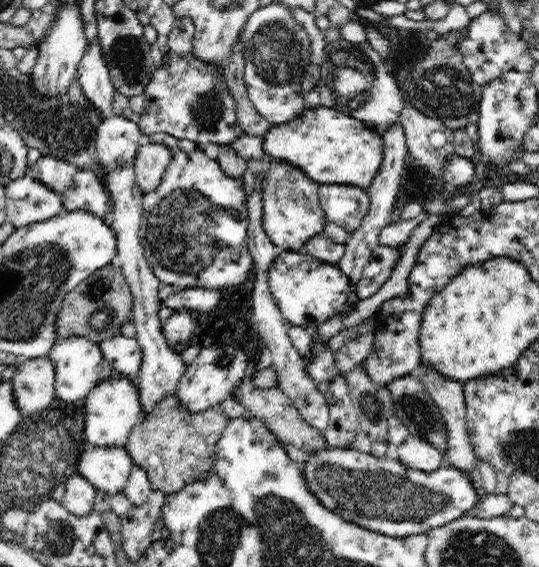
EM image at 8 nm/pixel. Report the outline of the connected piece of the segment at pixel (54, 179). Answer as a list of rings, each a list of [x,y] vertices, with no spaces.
[[[43,155],[33,166],[34,180],[47,187],[49,191],[62,194],[71,185],[73,176],[79,168],[73,164],[62,162],[54,157]]]

